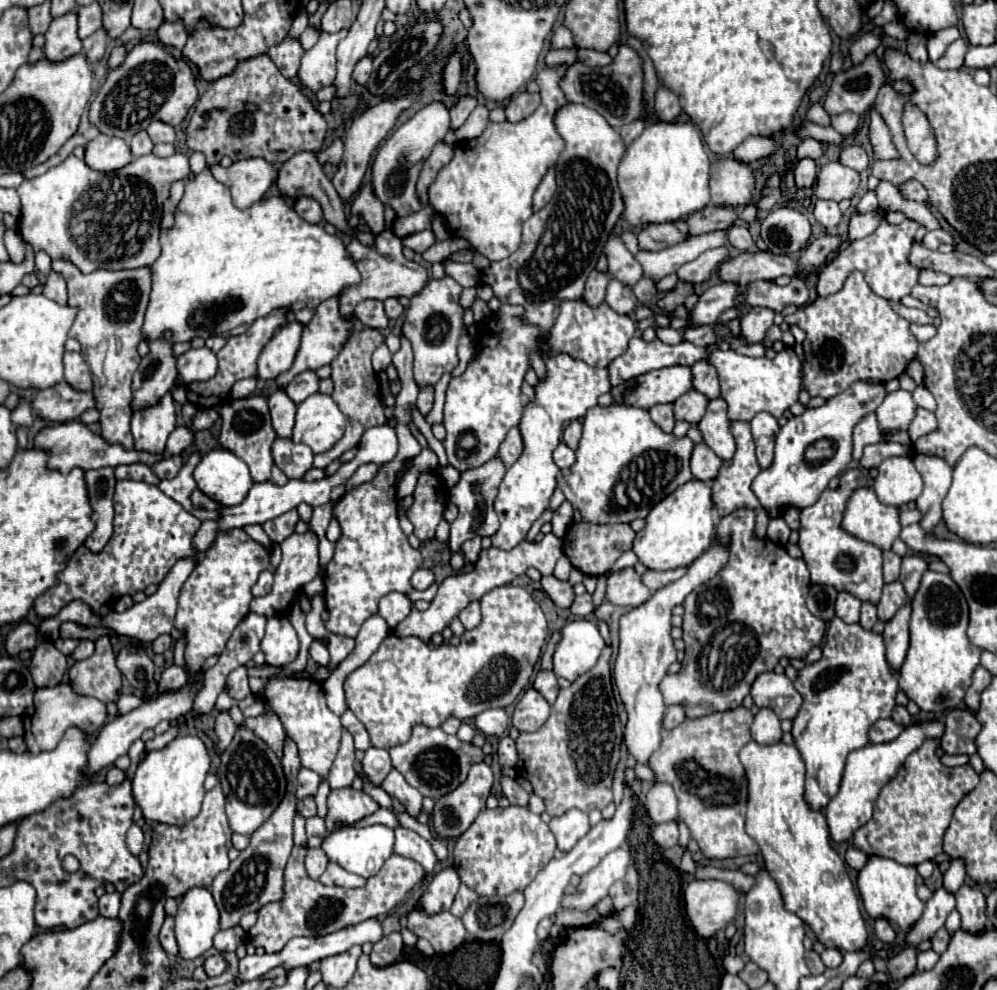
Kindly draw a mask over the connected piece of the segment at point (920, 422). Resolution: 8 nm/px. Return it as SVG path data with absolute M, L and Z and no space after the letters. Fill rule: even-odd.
M919 408L907 432L909 432L909 436L911 436L911 442L915 442L917 438L921 438L921 436L933 432L935 428L937 428L937 418L935 418L935 414L929 412L929 410Z

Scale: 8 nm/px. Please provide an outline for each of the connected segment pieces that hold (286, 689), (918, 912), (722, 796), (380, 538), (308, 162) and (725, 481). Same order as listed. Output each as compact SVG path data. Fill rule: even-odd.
M281 678L281 680L269 680L265 696L269 698L269 704L273 710L279 714L287 736L291 736L297 742L301 764L321 776L321 786L319 792L315 794L315 804L317 804L317 814L325 818L327 814L327 792L329 792L329 768L335 760L339 740L341 740L341 720L337 714L333 714L323 696L321 684L313 684L311 678Z
M869 856L869 862L859 872L859 880L857 880L857 888L863 900L865 912L873 920L885 918L893 926L899 926L901 930L911 928L923 916L923 908L925 908L925 902L921 902L915 892L915 878L917 878L915 866L903 866L891 858Z
M733 708L727 712L711 712L701 718L685 718L679 728L663 730L663 744L651 756L651 770L657 782L669 782L679 798L679 818L687 824L691 836L697 840L705 858L733 858L733 856L755 856L759 854L757 842L745 832L745 812L747 812L747 778L745 768L739 760L739 750L751 740L749 726L753 714L745 708Z
M401 334L401 348L393 354L393 364L399 372L399 380L403 384L397 394L395 418L397 418L397 434L399 434L399 452L397 456L383 464L377 476L371 482L365 482L351 492L347 492L333 508L333 516L341 526L341 540L335 544L335 556L327 564L325 570L325 604L329 620L325 622L327 630L345 632L345 636L355 638L361 624L377 614L377 606L381 596L393 592L411 592L409 578L421 566L419 550L413 550L407 542L407 536L399 528L397 518L397 496L395 496L395 474L403 468L407 458L413 458L421 452L419 442L407 428L411 420L411 406L417 398L417 384L413 380L413 348L411 342Z
M299 152L299 154L295 154L291 160L283 162L281 168L279 168L277 188L279 188L279 192L281 192L283 196L287 196L287 198L299 198L299 196L311 196L311 198L315 198L315 200L321 204L327 222L331 222L331 224L333 224L337 230L341 230L341 232L357 234L353 228L349 228L349 224L347 224L347 220L345 220L345 214L343 214L343 200L341 200L341 196L335 192L331 180L325 176L321 164L317 162L315 152Z
M733 422L731 432L733 432L735 442L737 442L737 452L735 452L735 456L731 460L723 462L723 468L719 470L719 476L713 480L713 504L715 504L715 508L717 508L717 512L721 516L731 514L731 512L735 512L739 508L757 510L761 506L759 498L751 490L751 484L753 484L755 476L761 472L761 468L759 468L757 458L755 458L755 442L753 442L749 424L747 422Z

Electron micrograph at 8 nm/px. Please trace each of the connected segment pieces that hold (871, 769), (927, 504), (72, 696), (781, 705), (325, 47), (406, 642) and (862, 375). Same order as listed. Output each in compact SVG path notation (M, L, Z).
M925 720L925 722L915 722L909 728L905 728L901 732L901 736L893 742L871 744L871 746L865 746L865 748L851 752L849 758L847 758L847 764L845 764L845 772L843 772L839 792L823 810L825 818L827 818L831 840L833 842L851 840L855 830L859 830L863 824L869 822L871 812L873 812L873 802L875 802L879 790L883 788L883 784L889 782L889 778L893 778L897 774L897 770L901 768L905 758L913 750L917 750L923 744L925 738L941 738L941 734L943 734L943 722Z
M915 454L913 462L925 480L925 488L917 498L917 508L923 512L921 526L925 530L933 530L933 526L941 520L941 502L951 486L953 466L941 456L927 454Z
M69 682L51 688L39 688L35 692L33 708L35 708L33 714L29 716L29 720L25 720L25 742L27 742L27 750L35 754L55 748L69 726L79 726L89 734L97 734L107 720L105 704L91 696L79 696Z
M765 672L759 674L751 686L751 698L755 706L771 708L781 720L793 720L803 702L801 694L793 688L793 682L785 674Z
M345 30L335 34L321 32L319 42L303 54L301 68L299 68L299 80L303 86L317 92L319 88L333 84L337 72L335 50L343 38L345 38Z
M507 584L493 588L481 598L481 612L481 624L473 630L467 630L461 636L459 646L443 644L439 648L431 648L419 638L409 636L399 640L397 636L389 634L379 646L379 650L367 660L367 664L347 676L347 706L365 724L371 738L371 746L389 750L397 744L407 742L411 736L411 728L419 722L427 726L441 726L449 716L467 720L489 708L507 708L517 700L521 690L529 684L541 648L547 640L547 622L541 612L541 606L525 588Z
M853 272L845 286L827 298L817 298L811 306L797 310L791 316L785 316L785 322L797 324L807 332L807 338L803 342L805 348L805 386L811 396L821 396L821 398L831 398L839 392L843 392L851 382L855 380L877 380L877 382L887 382L891 378L897 378L901 372L907 370L909 362L915 358L917 352L917 340L909 334L909 322L897 316L889 302L881 296L877 296L869 284L865 282L861 272Z

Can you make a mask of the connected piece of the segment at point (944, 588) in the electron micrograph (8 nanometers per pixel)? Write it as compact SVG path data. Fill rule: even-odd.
M927 570L917 594L913 596L913 614L909 624L911 644L899 672L899 688L923 712L941 714L943 710L953 710L963 702L981 656L981 648L971 644L967 638L967 624L969 610L959 586L951 576Z

